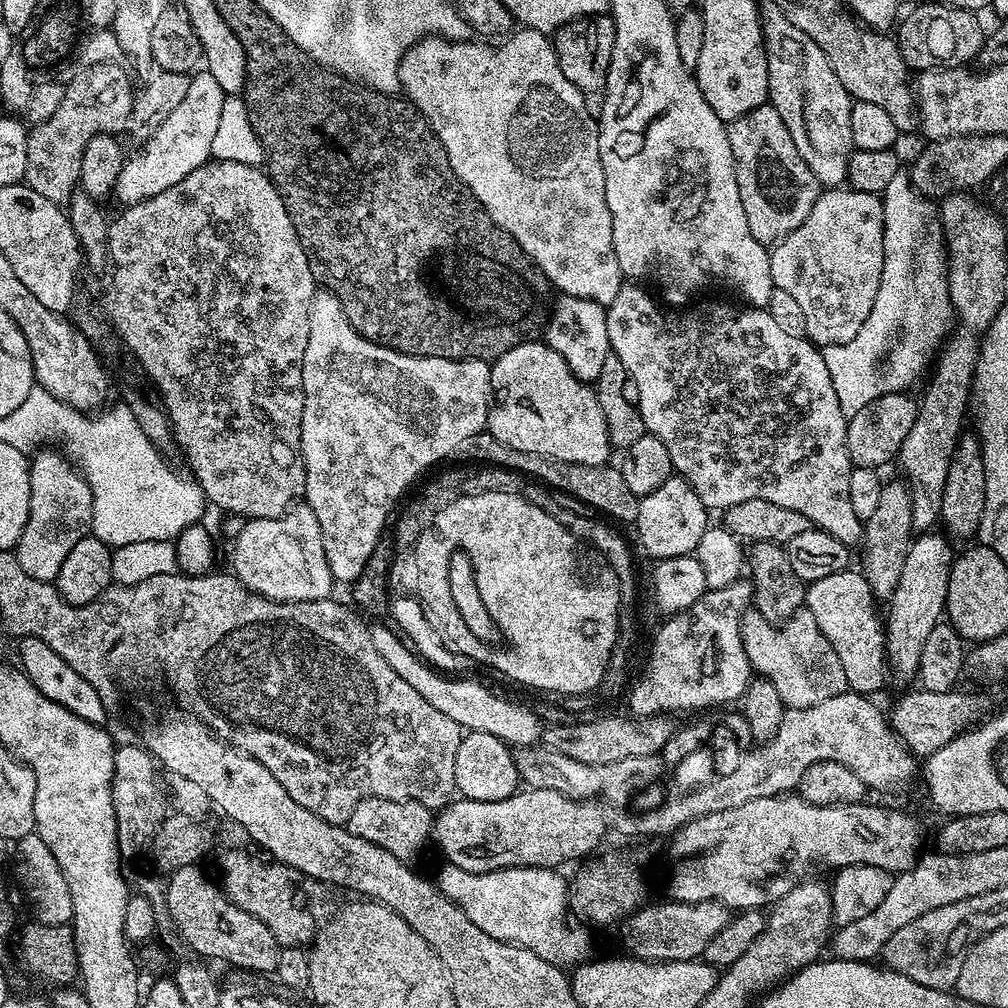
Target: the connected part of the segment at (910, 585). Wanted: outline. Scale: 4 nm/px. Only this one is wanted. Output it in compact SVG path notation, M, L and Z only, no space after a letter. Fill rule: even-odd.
M929 530L913 539L908 547L906 562L902 566L902 574L898 578L898 586L894 586L894 594L886 601L888 616L886 612L884 650L891 679L917 679L922 662L922 646L926 646L926 638L930 638L934 626L941 623L948 607L954 551L952 552L953 545L949 537L937 532Z

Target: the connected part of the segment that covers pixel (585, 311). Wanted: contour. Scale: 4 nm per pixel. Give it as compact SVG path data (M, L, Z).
M557 295L542 329L543 343L558 350L558 354L566 358L566 366L570 366L570 370L578 379L595 382L598 374L602 374L602 366L612 350L606 330L607 317L608 314L603 304L577 296Z

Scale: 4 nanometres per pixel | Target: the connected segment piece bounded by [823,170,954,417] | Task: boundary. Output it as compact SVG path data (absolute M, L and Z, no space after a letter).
M901 170L894 174L890 186L882 193L884 201L884 237L882 238L882 282L878 282L878 298L874 298L874 310L870 310L870 318L862 322L862 330L850 338L845 344L830 344L823 349L826 370L830 370L830 382L834 382L834 391L838 393L838 406L842 406L844 415L849 417L858 414L862 406L866 406L871 400L882 398L891 392L903 392L911 389L911 384L920 375L929 371L938 349L947 341L954 328L954 313L952 310L952 298L948 293L948 253L944 246L944 228L940 225L940 214L937 205L927 196L920 195L912 185L912 177L907 171Z

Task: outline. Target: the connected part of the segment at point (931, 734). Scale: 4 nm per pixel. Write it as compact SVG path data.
M908 692L890 711L890 723L909 752L918 758L934 755L946 742L958 738L969 728L979 725L989 715L988 700L976 692Z

